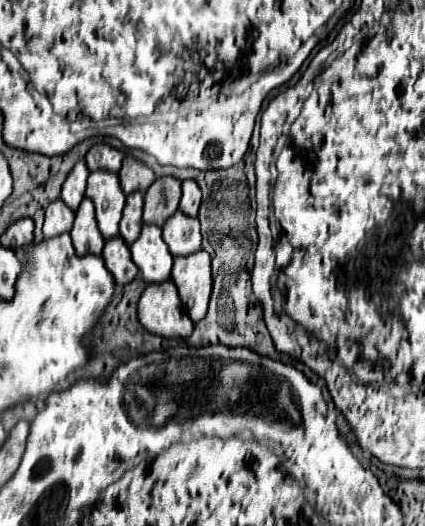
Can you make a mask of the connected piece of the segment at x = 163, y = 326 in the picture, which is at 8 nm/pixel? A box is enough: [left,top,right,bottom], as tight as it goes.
[137,280,193,338]

